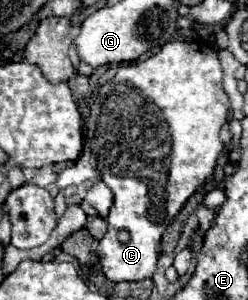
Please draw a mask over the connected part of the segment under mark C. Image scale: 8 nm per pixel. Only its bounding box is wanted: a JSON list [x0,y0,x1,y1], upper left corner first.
[86,40,228,282]

